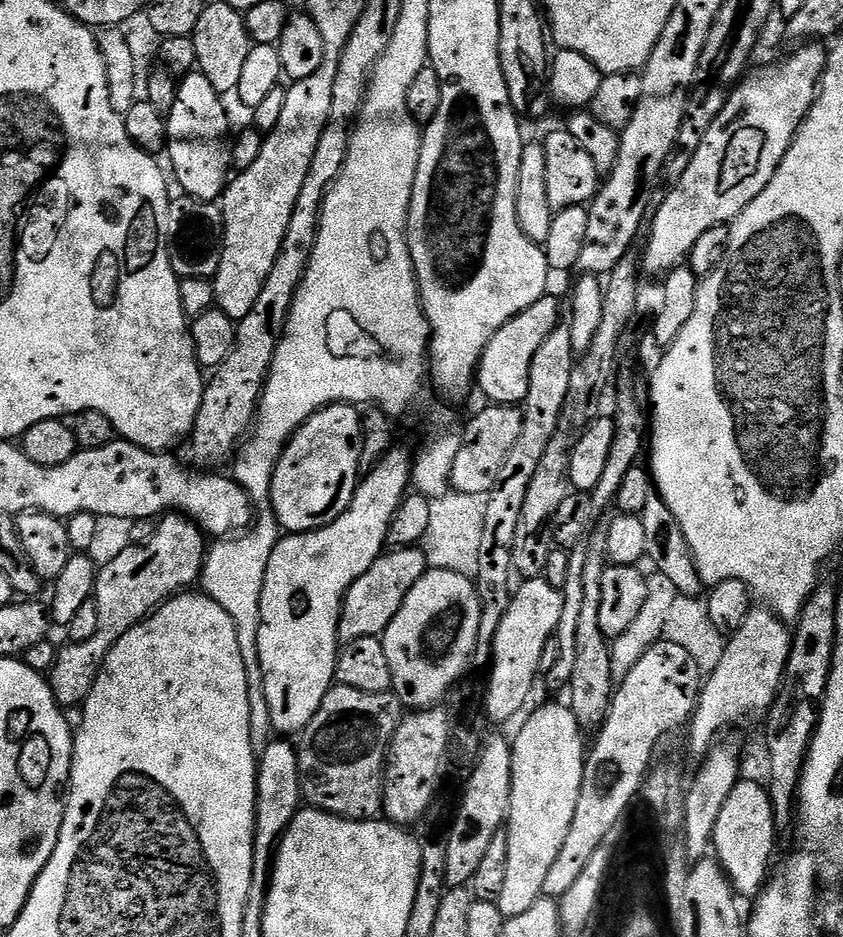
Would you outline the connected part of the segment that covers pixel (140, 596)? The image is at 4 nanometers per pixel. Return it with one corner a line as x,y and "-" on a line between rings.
168,514
159,521
154,538
145,544
131,543
118,558
108,565
101,567
96,573
96,590
94,599
98,606
98,630
94,630
94,638
86,642
77,644
65,643
65,648
61,647
56,654
56,664
52,667
50,673
50,683
52,693
56,695
57,704
64,708
69,708
75,704
83,705
84,700
90,694
94,682
100,673
100,667
104,664
106,654
136,624
142,623
147,616
151,616
161,604
169,601
174,596
179,596
181,592
191,589
192,584
201,579
204,571
204,557
206,555
205,533
201,532
200,527
189,520
183,514

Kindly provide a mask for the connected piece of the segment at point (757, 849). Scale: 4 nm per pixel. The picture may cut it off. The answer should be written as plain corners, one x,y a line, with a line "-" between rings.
741,778
734,790
730,790
730,798
726,798
726,803
718,813
718,822
712,835
715,859
720,861
737,897
759,896
774,864
772,851
776,848
776,835
776,815
767,787
756,780

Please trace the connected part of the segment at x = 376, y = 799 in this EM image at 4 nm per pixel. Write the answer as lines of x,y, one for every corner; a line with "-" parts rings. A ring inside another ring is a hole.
336,684
322,698
318,714
304,727
299,737
300,790
303,799
311,807
320,808
347,820
375,820
384,806
384,770
388,763
388,750
392,736
402,719
402,705
395,692
370,694
366,690
354,690
345,684

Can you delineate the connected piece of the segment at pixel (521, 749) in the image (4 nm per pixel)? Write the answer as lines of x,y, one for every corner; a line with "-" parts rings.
567,703
564,704
544,704
537,712
529,711
527,713
528,721
520,728
520,733
514,736
512,740
512,797
510,798
510,810
506,821
506,831
508,834
508,845
510,846
510,859
506,864
506,883
502,886
502,894
498,894
495,898
495,904
500,907
502,914
507,918
509,916
517,916
518,914
526,914
526,910
530,910
530,906
534,906
534,902
538,902
544,896
544,887
546,886
546,874
550,874
550,870
554,866
554,862
558,858
558,854
562,854
562,846
566,846
566,838
570,834
570,826
574,822
574,810
578,810
578,798
582,790
582,782
584,781
584,762
586,759
586,744
584,748
585,729
580,727
578,718
572,713
571,707

